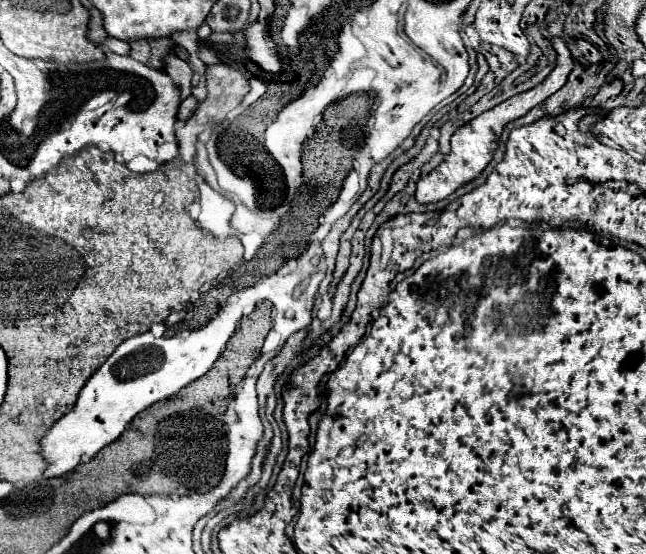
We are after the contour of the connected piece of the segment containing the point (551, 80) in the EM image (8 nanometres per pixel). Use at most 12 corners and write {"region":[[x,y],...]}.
{"region":[[553,38],[557,62],[535,88],[459,126],[451,152],[419,178],[415,198],[437,202],[491,162],[503,126],[565,84],[573,56]]}

